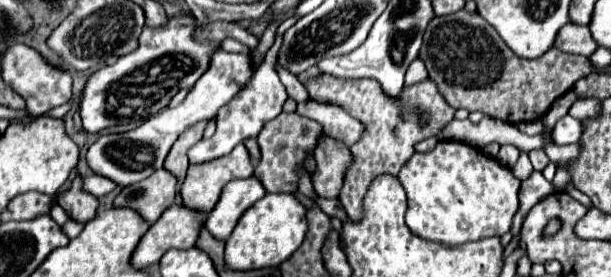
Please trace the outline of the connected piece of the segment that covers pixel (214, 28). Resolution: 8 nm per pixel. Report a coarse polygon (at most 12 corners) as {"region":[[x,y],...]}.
{"region":[[211,22],[201,38],[223,42],[233,36],[253,52],[259,40],[239,24]]}

